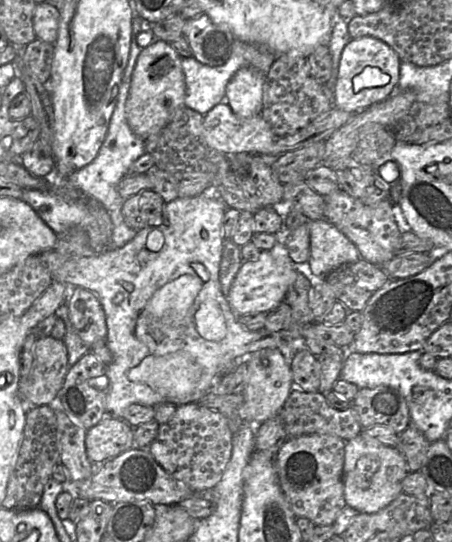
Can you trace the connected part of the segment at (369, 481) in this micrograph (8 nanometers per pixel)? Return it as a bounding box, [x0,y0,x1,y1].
[343,434,409,513]

